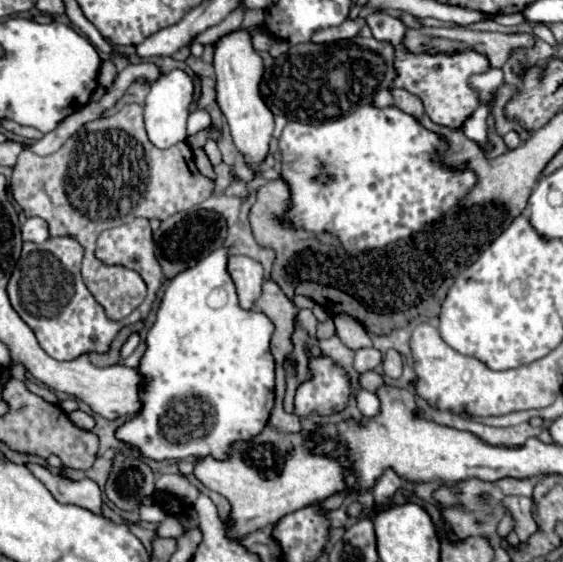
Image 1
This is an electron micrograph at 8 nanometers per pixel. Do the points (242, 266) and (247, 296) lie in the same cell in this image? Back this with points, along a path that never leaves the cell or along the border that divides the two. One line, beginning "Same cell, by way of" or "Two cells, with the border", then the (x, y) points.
Same cell, by way of (247, 274)

